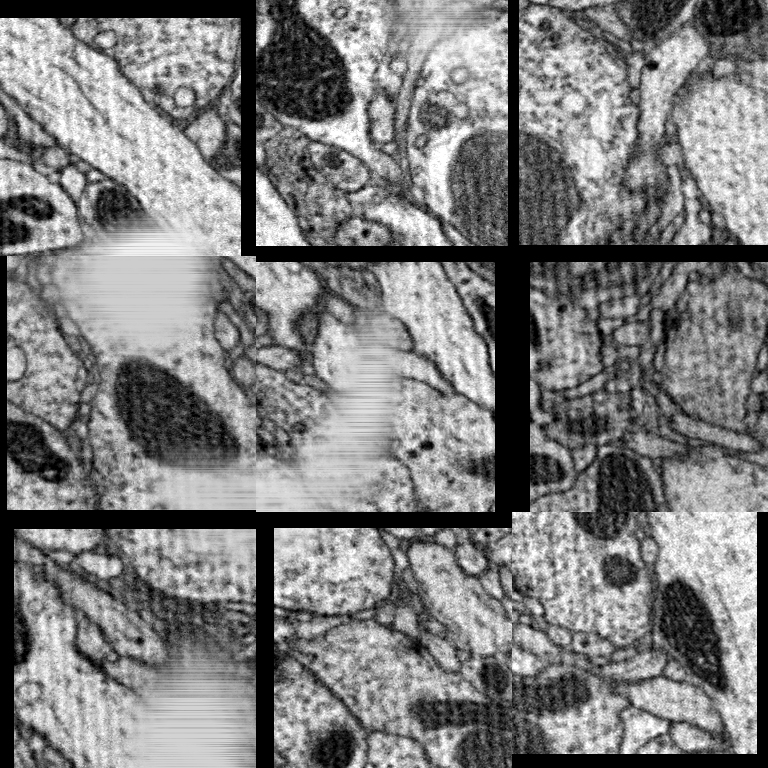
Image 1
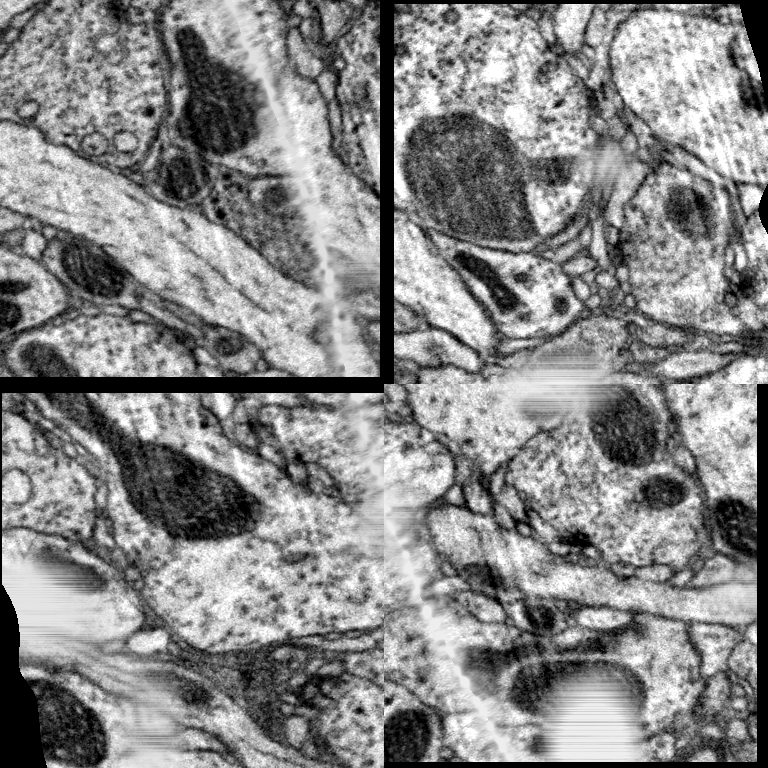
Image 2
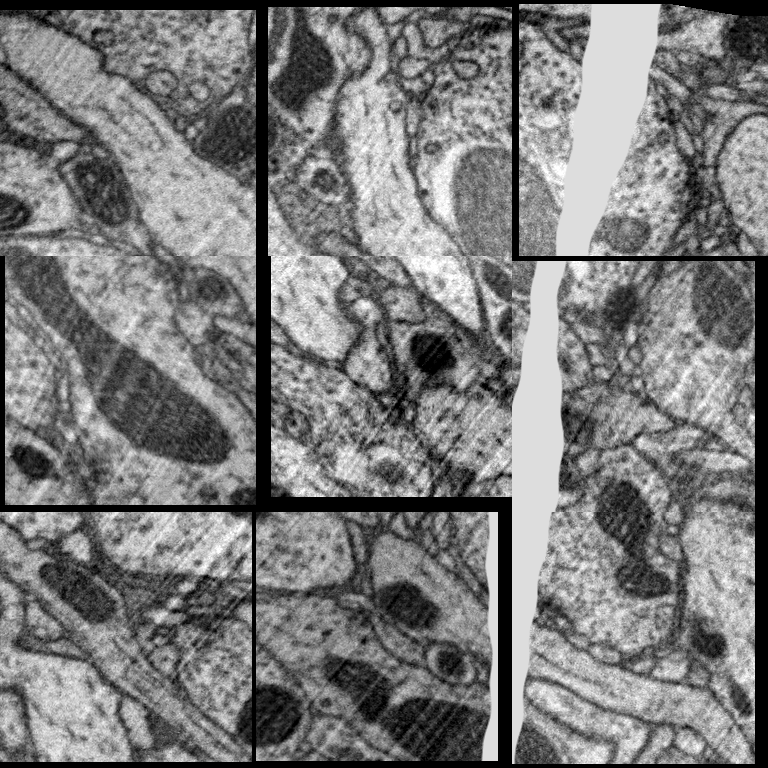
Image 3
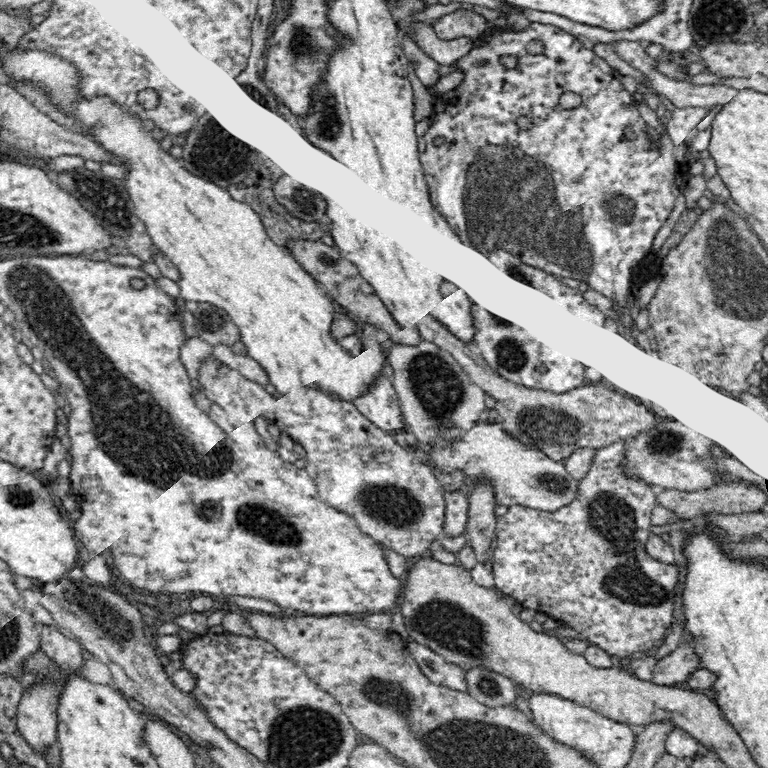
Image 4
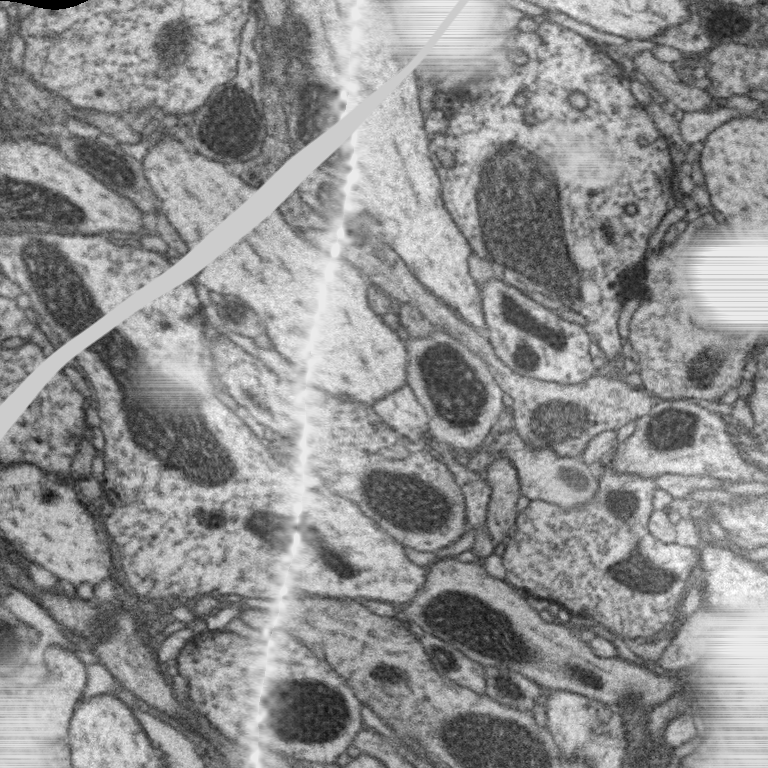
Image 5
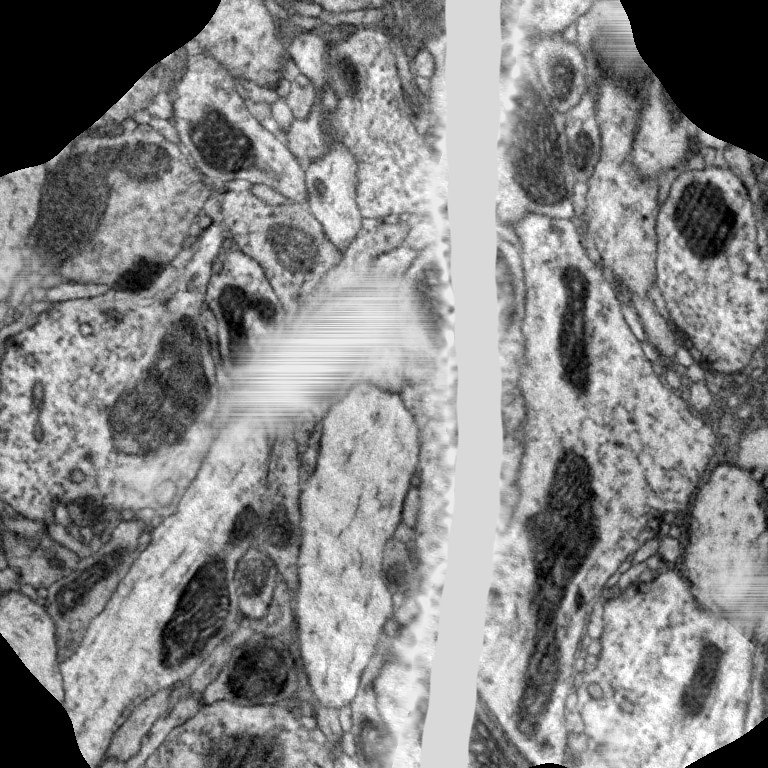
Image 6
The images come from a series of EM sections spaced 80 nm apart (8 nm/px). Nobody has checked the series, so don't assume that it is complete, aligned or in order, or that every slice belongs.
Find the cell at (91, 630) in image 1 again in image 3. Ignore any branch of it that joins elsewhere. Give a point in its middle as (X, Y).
(39, 624)

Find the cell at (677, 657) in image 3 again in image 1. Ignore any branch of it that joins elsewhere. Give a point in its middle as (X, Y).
(553, 740)

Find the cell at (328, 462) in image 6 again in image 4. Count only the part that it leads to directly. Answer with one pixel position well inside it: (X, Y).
(225, 257)

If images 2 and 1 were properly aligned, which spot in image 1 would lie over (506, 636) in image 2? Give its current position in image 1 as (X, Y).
(459, 693)

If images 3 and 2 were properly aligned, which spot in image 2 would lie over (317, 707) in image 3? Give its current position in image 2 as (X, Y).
(447, 713)

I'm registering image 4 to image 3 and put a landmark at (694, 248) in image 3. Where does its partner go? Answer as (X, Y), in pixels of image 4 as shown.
(688, 220)

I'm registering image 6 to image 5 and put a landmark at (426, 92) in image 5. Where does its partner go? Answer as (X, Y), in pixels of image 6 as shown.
(128, 551)

